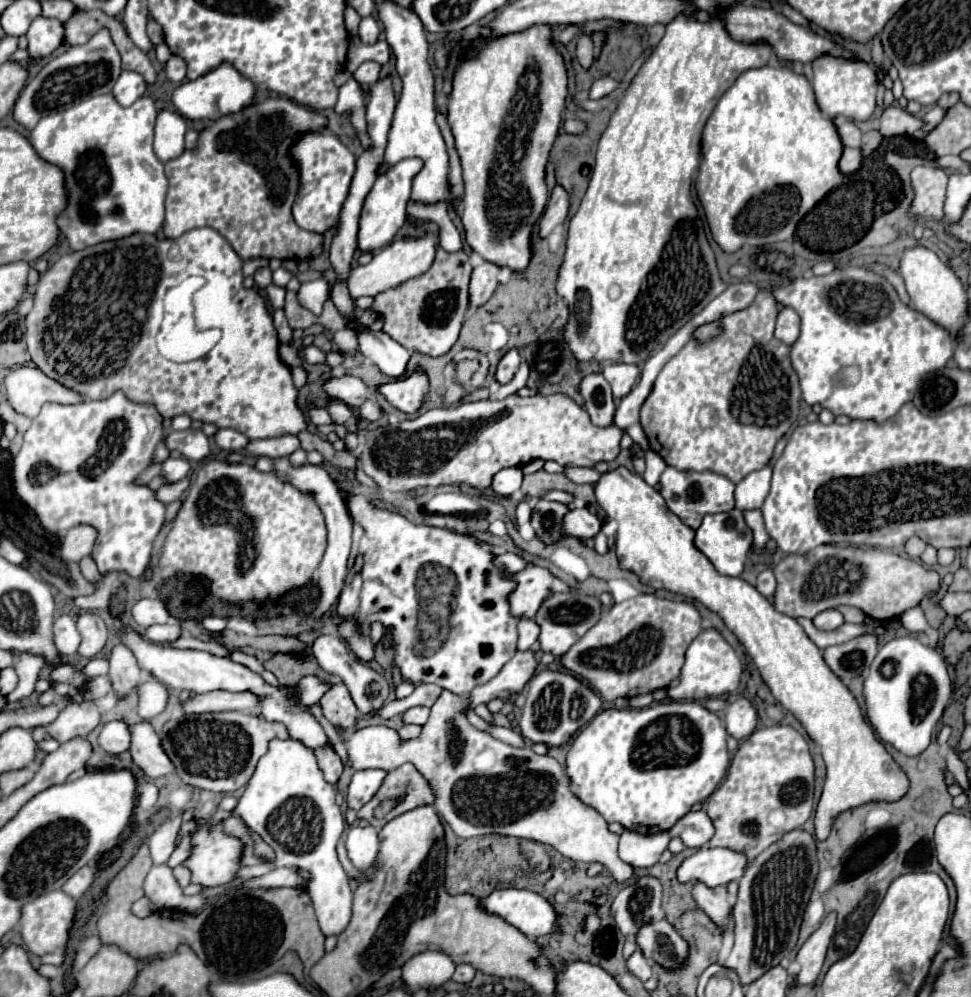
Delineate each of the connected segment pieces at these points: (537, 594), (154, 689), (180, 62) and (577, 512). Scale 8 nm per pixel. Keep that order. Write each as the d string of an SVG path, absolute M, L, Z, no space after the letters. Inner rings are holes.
M526 565L522 571L508 575L516 583L514 591L508 593L510 615L516 619L534 619L538 605L546 599L546 593L556 589L556 577L550 575L546 569L536 565Z
M146 681L146 683L138 685L138 695L140 695L138 715L146 721L156 717L158 713L162 713L166 707L166 701L168 701L168 691L158 681Z
M172 55L166 63L166 75L172 83L182 83L186 79L186 61L178 55Z
M572 509L564 521L564 533L578 539L596 537L600 533L600 527L600 517L590 509Z

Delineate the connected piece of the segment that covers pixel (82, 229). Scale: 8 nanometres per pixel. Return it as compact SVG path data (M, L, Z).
M110 93L84 97L74 107L56 111L56 115L44 117L30 133L30 143L36 153L62 167L68 187L68 209L60 215L58 227L66 235L74 251L82 251L102 241L116 241L136 233L154 235L164 221L164 195L168 179L164 175L164 163L152 151L154 121L158 109L150 97L140 97L130 107L120 107Z

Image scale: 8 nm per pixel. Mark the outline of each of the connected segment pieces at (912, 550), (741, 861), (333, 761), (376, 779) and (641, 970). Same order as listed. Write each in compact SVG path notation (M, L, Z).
M912 537L912 539L906 543L906 553L908 553L910 559L918 559L918 557L922 555L924 547L926 547L926 543L924 543L920 537Z
M702 847L698 853L682 861L676 871L676 879L678 883L700 881L714 889L740 879L744 875L744 867L746 857L742 857L742 853L734 853L730 849Z
M316 749L316 757L318 757L320 769L324 771L326 781L336 783L340 779L340 773L342 773L342 761L334 753L334 749Z
M382 769L356 771L352 781L350 781L350 787L348 787L348 797L346 797L348 807L358 811L362 805L366 805L376 795L376 791L380 789L384 775L386 773Z
M636 949L636 951L632 953L632 957L628 959L628 969L630 969L640 981L646 981L646 979L652 977L652 967L648 965L648 961L646 961L646 957L642 955L640 949Z

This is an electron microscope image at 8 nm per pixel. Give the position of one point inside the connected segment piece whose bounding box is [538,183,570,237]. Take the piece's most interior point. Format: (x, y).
(557, 209)

